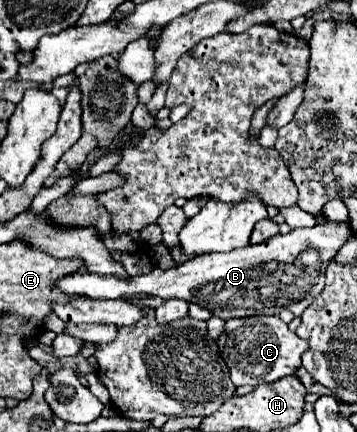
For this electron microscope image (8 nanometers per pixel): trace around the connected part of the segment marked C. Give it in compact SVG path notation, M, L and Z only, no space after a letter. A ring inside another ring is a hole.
M244 317L226 321L226 331L218 337L218 349L230 369L230 379L238 385L258 387L262 383L274 383L282 377L294 375L300 367L300 357L308 349L308 343L296 337L278 317Z

